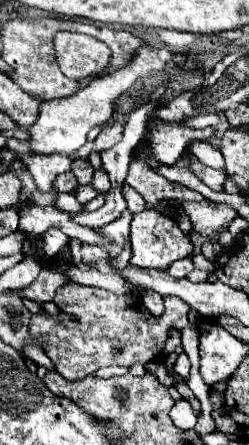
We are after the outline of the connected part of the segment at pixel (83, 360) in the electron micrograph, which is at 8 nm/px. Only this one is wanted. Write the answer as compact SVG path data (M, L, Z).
M71 281L57 289L53 303L59 307L61 315L33 313L29 321L29 335L53 361L55 371L67 381L85 379L107 365L131 367L135 363L157 361L163 353L169 331L181 331L189 323L187 315L191 309L179 297L163 297L163 315L147 315L147 321L151 321L153 327L143 327L143 301L139 295L131 293L127 297L119 297L111 291Z

